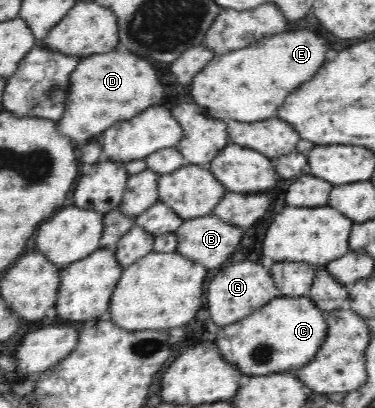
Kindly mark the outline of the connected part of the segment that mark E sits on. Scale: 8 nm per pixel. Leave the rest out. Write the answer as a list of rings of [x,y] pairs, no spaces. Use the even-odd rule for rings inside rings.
[[[296,30],[263,38],[242,50],[232,50],[222,56],[214,56],[208,66],[198,72],[192,80],[192,98],[202,106],[206,114],[218,120],[258,122],[272,118],[284,98],[294,92],[300,84],[310,80],[318,68],[326,62],[328,46],[312,30]]]

